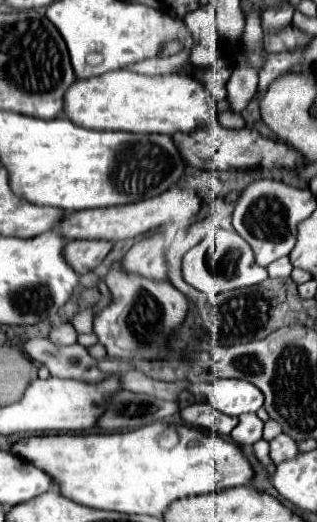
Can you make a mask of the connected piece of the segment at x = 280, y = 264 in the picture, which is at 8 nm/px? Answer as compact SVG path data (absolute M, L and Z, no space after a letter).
M286 256L274 260L274 262L268 266L268 276L270 276L270 278L288 278L290 272L292 272L292 266L290 266L288 262L290 262L290 260L288 260Z

